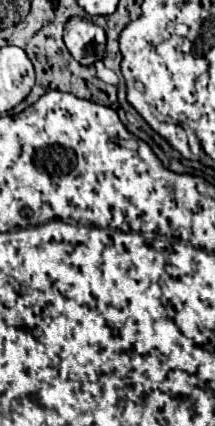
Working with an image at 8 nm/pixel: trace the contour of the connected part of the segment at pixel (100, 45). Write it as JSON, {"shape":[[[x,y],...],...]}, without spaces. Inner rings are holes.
{"shape":[[[76,16],[66,22],[64,44],[82,66],[96,64],[104,60],[106,54],[106,34],[88,18]]]}

